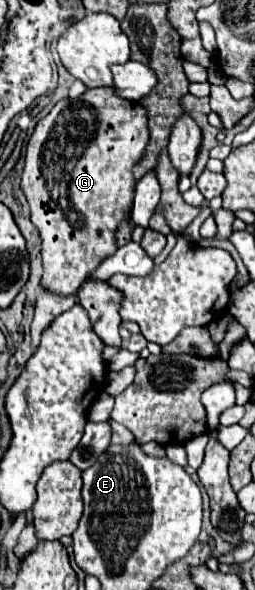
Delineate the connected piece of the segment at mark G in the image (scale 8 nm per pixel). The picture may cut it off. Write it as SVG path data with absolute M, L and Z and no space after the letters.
M90 88L72 102L64 98L42 120L38 120L28 142L22 190L32 210L32 224L38 228L42 240L40 254L44 274L40 288L60 296L70 296L102 260L116 252L114 232L128 216L134 200L132 166L142 158L148 138L146 110L138 102L118 98L114 88Z

